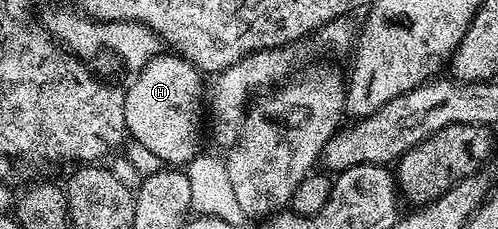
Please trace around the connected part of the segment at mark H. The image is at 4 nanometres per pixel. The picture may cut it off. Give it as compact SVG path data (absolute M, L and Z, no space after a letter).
M157 54L126 87L124 122L130 139L143 145L169 166L187 166L202 153L205 133L205 87L202 73L181 55Z

